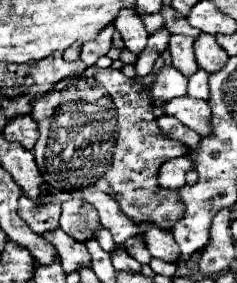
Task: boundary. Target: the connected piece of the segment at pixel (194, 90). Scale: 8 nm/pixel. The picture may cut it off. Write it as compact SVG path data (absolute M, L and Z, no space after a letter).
M198 69L198 73L194 73L188 81L188 95L194 99L208 99L210 89L208 89L208 73Z

